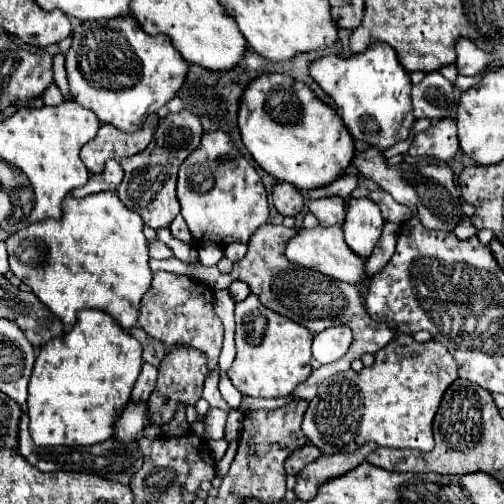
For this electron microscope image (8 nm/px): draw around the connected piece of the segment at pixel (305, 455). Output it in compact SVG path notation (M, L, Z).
M305 445L305 447L297 449L297 451L285 461L285 469L287 469L289 475L299 475L299 471L301 471L307 463L311 463L311 461L315 461L315 459L319 459L319 457L321 457L321 451L319 451L315 445Z

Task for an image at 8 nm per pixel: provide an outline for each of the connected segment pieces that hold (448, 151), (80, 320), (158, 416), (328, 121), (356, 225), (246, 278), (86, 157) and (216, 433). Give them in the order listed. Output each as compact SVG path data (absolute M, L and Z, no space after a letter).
M455 119L437 121L427 131L417 133L409 147L409 155L413 155L413 157L429 155L443 163L453 159L457 151L459 151L459 139L457 139Z
M99 309L77 311L73 329L39 349L29 379L27 415L39 447L95 445L109 439L143 365L141 343Z
M189 347L171 349L159 367L157 387L151 393L151 399L147 403L149 421L157 423L157 425L165 425L175 417L179 405L185 405L185 407L195 405L201 399L205 375L207 375L207 363L205 363L203 355L199 355L199 351L191 351Z
M271 73L251 81L239 107L239 129L245 147L263 171L297 189L317 189L345 173L355 145L341 115L321 101L309 85L289 75Z
M367 197L351 199L347 219L343 225L345 243L351 247L355 255L359 255L361 259L367 259L381 237L383 223L385 221L381 217L377 203L373 203Z
M269 223L261 225L259 231L255 231L255 235L249 241L247 255L235 263L231 277L247 283L251 293L259 297L263 307L293 319L295 323L307 327L313 333L319 333L319 331L323 331L331 325L339 325L339 323L347 323L353 329L353 343L349 347L347 355L343 359L339 359L337 363L321 365L317 371L311 373L307 383L301 383L293 391L295 399L307 399L309 401L311 397L315 397L319 383L323 383L333 373L349 371L351 361L359 359L363 353L377 353L379 349L383 349L395 337L395 331L391 331L385 323L373 321L367 315L355 285L339 281L339 279L331 279L327 275L319 275L317 271L307 271L305 267L295 267L293 263L287 263L287 259L283 259L283 243L295 231L297 231L295 227L289 229L285 225L269 225Z
M147 119L143 129L135 133L123 133L115 129L113 125L101 125L99 133L95 139L91 139L83 149L81 149L81 161L91 173L101 173L105 169L107 159L123 159L131 157L135 153L141 153L149 141L153 139L157 119Z
M209 409L207 417L203 421L207 437L205 439L223 439L223 423L227 419L227 413L221 413L219 409Z

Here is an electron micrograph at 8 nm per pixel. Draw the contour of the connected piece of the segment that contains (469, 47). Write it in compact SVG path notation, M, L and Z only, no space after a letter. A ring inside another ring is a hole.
M459 39L457 43L457 69L459 75L477 75L487 63L493 61L493 53L485 53L475 47L469 39Z

